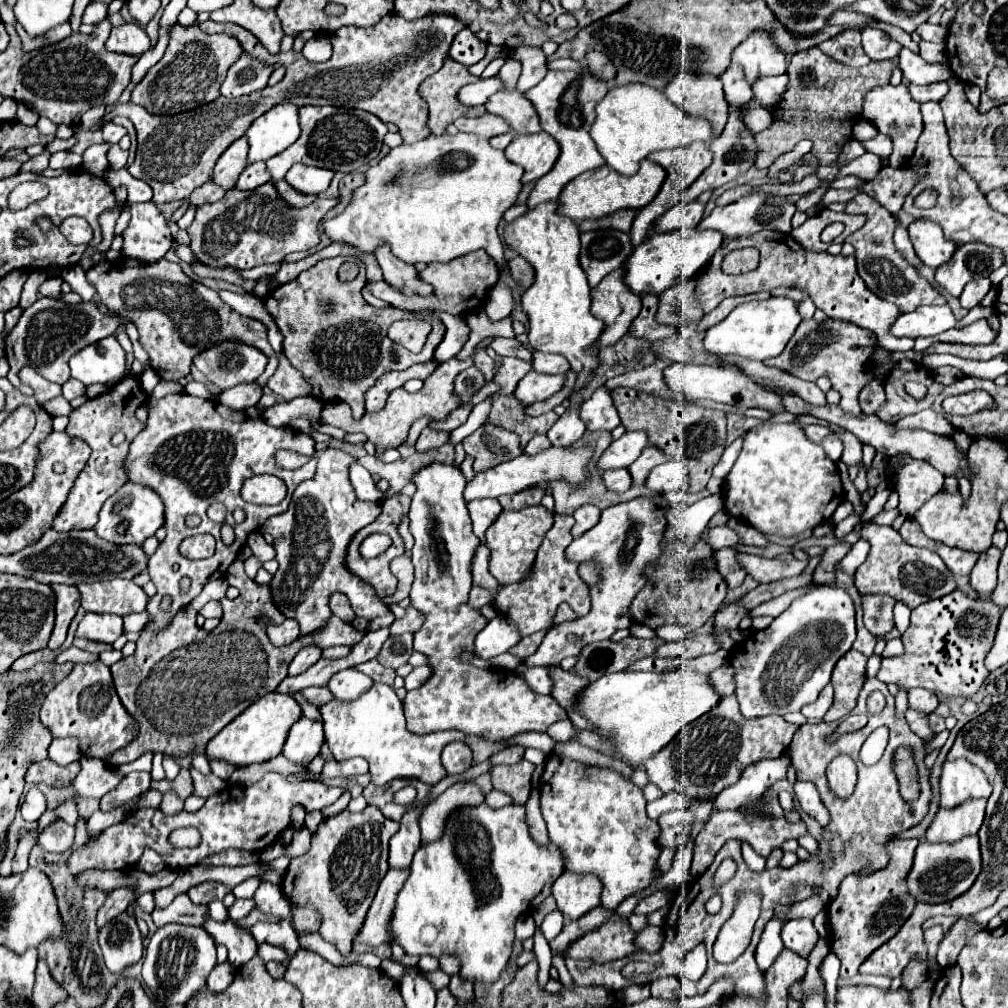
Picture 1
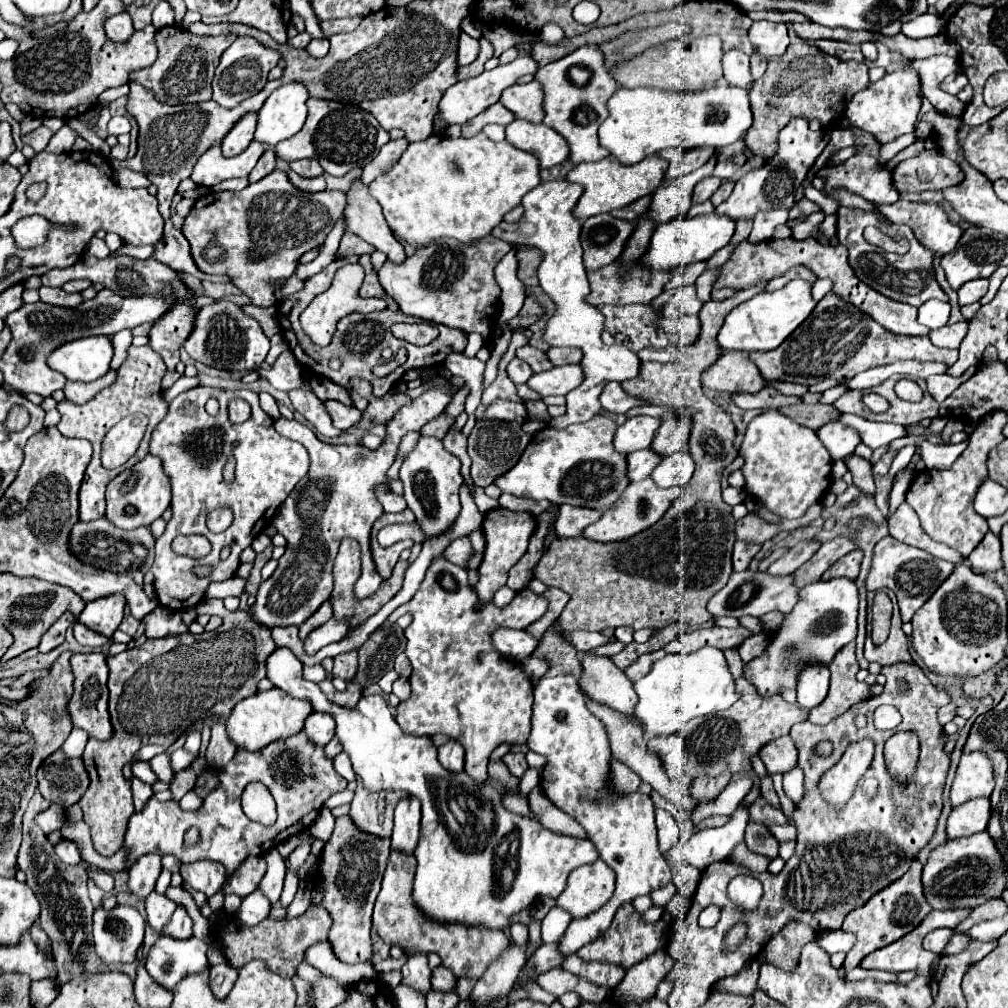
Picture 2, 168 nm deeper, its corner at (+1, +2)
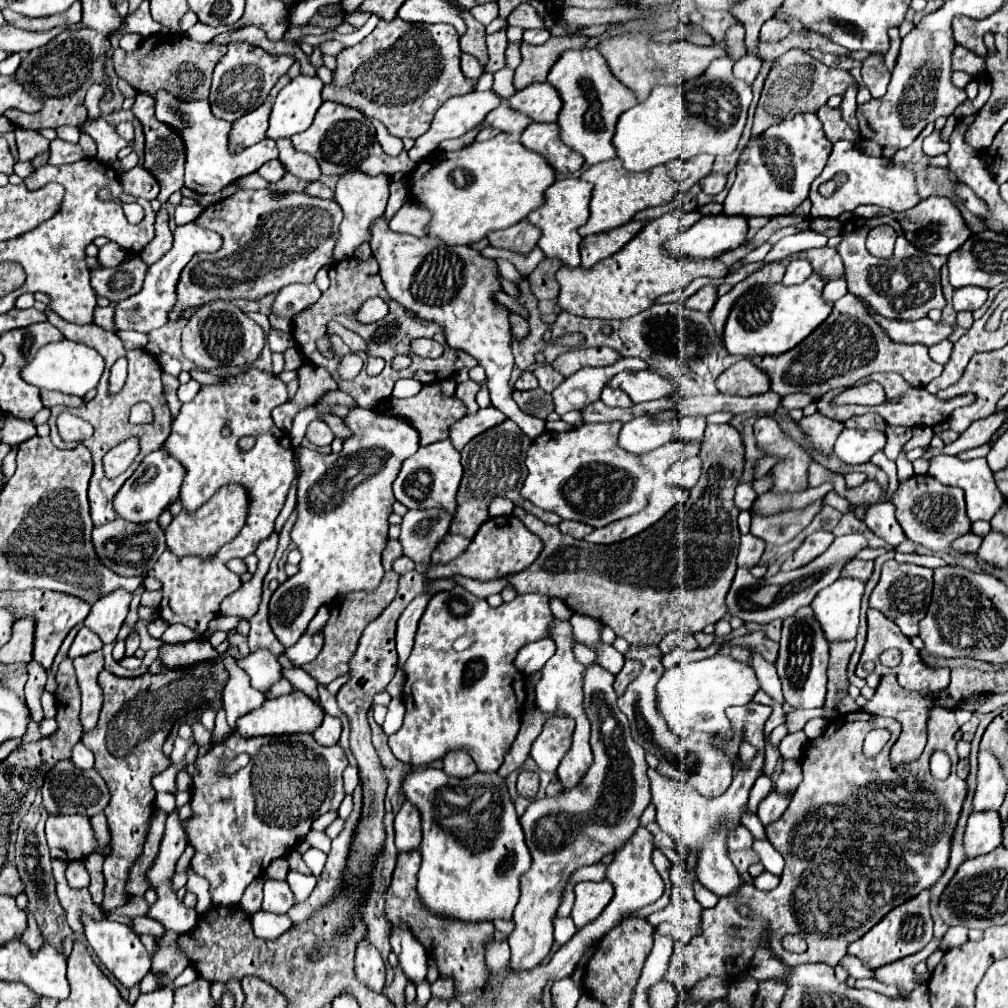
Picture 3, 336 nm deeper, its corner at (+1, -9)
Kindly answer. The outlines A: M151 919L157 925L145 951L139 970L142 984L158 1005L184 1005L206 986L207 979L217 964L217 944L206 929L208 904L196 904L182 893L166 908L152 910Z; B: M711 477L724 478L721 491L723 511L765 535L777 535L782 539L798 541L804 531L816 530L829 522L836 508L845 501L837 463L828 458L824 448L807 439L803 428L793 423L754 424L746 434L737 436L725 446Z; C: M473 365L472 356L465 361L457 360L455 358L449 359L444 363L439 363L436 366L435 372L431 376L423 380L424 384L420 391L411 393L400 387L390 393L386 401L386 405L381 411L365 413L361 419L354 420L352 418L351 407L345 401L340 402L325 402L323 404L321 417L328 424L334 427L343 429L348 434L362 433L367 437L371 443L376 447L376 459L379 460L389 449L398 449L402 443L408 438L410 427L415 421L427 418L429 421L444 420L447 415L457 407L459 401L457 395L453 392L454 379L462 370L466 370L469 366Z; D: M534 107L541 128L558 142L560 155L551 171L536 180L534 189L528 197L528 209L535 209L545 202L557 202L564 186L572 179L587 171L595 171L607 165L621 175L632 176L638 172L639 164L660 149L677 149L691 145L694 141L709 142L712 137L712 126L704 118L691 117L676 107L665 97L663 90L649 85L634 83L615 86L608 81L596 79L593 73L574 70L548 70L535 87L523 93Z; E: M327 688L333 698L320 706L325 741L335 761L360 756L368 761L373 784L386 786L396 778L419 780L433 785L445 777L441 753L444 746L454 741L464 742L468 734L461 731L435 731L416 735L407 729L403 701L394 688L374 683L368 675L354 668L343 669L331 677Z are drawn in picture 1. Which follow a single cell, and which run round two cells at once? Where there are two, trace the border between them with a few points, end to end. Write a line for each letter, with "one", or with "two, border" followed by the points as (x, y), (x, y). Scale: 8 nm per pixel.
A: two, border (202, 926), (166, 923), (158, 928)
B: two, border (745, 434), (735, 461), (724, 477)
C: one
D: two, border (610, 85), (603, 97), (594, 106), (594, 119), (588, 129), (600, 156), (606, 164)
E: two, border (375, 684), (353, 700), (342, 701), (333, 698)

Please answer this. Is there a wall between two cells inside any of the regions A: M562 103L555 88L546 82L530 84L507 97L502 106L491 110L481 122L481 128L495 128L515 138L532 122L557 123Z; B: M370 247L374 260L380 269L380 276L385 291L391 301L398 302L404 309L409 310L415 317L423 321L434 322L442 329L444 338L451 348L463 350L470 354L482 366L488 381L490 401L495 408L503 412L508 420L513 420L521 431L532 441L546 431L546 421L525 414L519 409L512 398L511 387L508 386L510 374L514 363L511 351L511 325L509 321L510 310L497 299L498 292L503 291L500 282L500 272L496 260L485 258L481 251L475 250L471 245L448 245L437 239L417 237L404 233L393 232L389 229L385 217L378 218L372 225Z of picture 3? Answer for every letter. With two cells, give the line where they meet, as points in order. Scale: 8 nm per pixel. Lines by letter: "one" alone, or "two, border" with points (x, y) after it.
A: two, border (505, 102), (519, 112), (532, 121)
B: one

